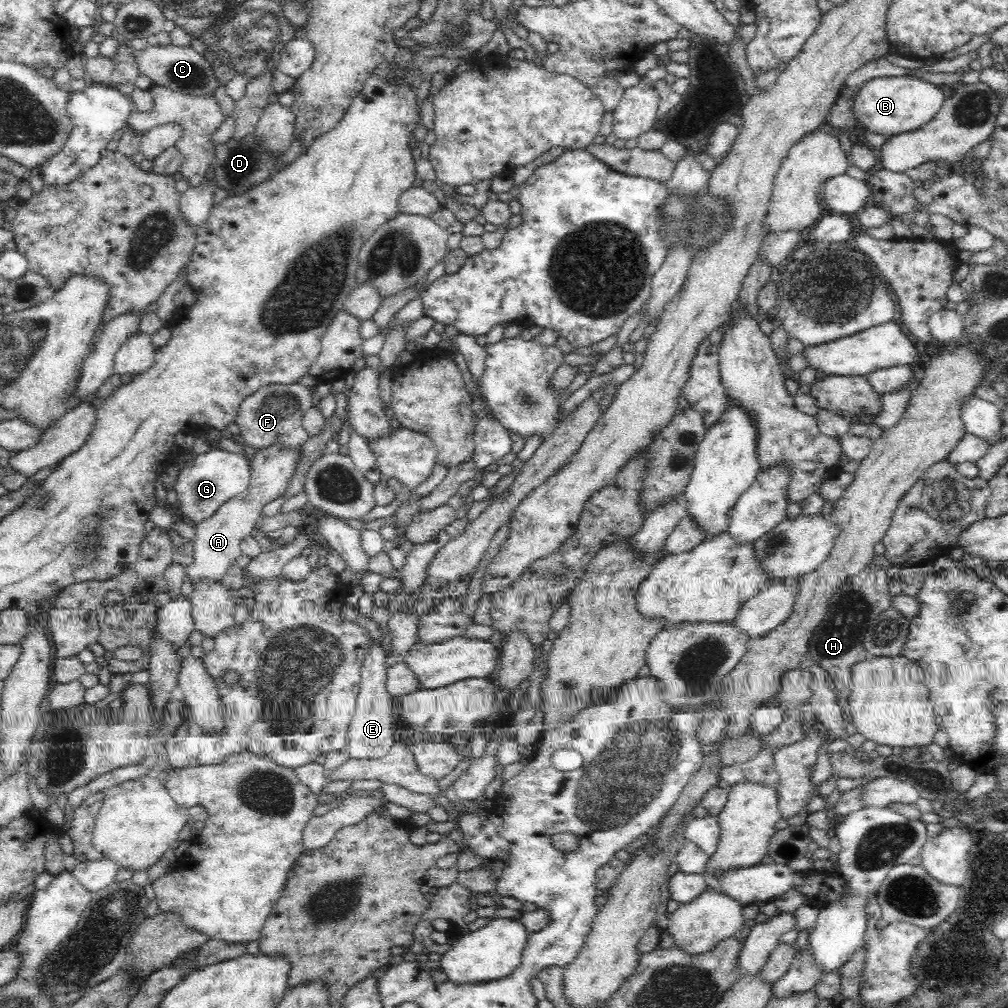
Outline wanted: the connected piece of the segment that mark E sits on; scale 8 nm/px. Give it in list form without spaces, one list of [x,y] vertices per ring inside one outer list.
[[[374,644],[367,653],[361,669],[361,688],[355,702],[355,714],[347,732],[346,750],[350,759],[375,760],[386,757],[395,746],[394,698],[387,690],[386,655],[382,646]]]

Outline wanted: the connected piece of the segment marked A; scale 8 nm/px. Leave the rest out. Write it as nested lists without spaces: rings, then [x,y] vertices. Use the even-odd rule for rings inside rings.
[[[272,443],[271,446],[252,451],[251,480],[248,488],[222,504],[214,516],[201,521],[200,524],[194,524],[196,538],[193,540],[193,551],[196,562],[190,568],[185,568],[190,581],[196,582],[200,578],[218,580],[224,576],[240,556],[241,540],[253,532],[254,524],[259,522],[264,506],[285,496],[302,453],[302,445],[284,447],[282,443]]]

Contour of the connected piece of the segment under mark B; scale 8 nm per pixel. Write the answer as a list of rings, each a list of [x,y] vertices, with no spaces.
[[[915,76],[877,77],[858,87],[851,98],[850,109],[858,125],[888,138],[926,125],[940,110],[945,98],[946,88]]]

